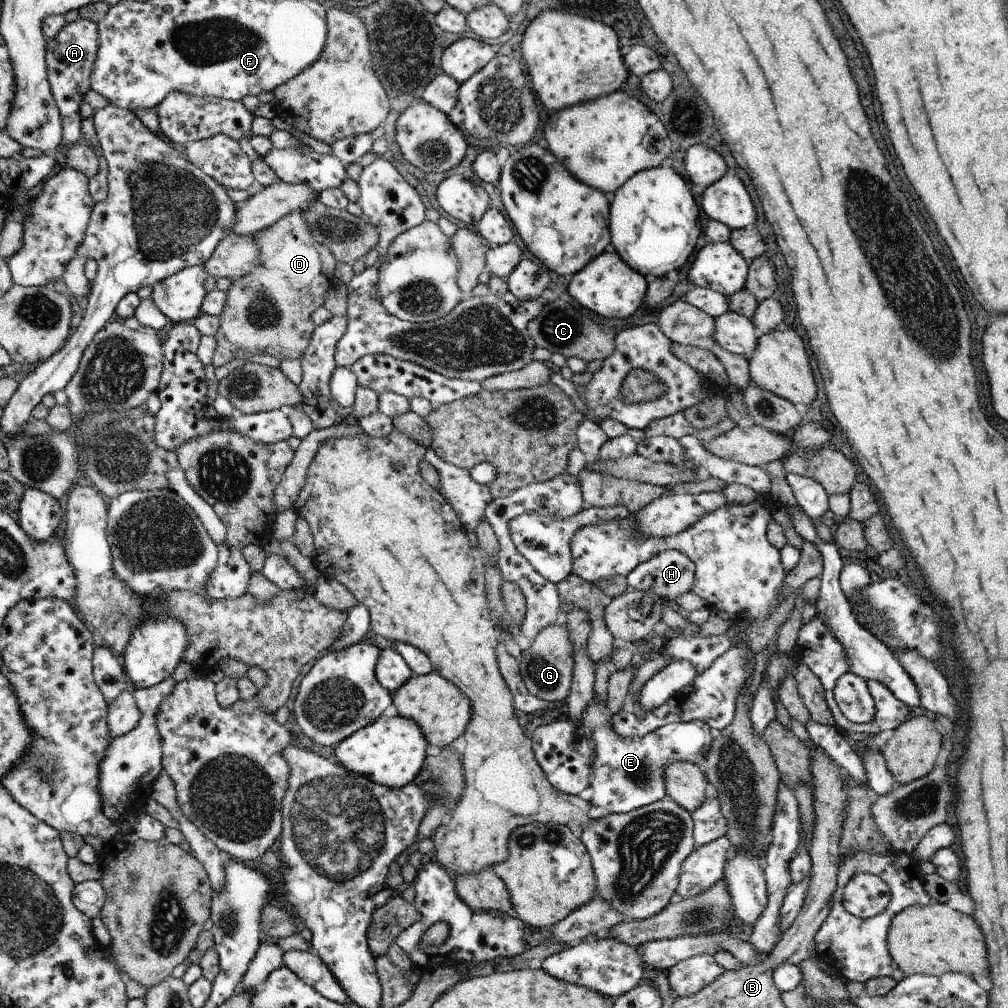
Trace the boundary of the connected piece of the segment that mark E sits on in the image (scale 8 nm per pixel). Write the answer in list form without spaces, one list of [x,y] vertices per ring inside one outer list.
[[[595,695],[579,723],[594,744],[593,756],[596,758],[591,765],[589,787],[592,788],[592,798],[589,804],[597,815],[630,813],[666,798],[667,767],[679,761],[696,765],[701,758],[707,757],[714,738],[714,732],[707,724],[698,720],[671,723],[644,737],[622,737],[614,731],[611,718],[607,705]]]

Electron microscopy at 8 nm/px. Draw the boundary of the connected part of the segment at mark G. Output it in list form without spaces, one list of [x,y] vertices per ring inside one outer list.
[[[560,622],[544,628],[528,650],[522,652],[519,672],[526,689],[536,699],[546,703],[562,704],[570,695],[573,682],[573,645],[567,634],[567,626]]]

